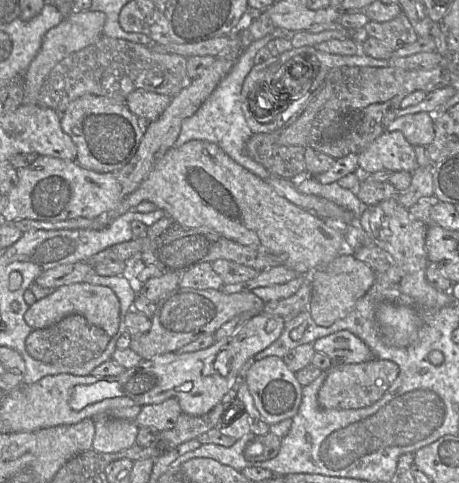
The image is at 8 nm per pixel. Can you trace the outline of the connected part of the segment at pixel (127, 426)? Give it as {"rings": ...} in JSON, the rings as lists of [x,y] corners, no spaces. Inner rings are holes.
{"rings":[[[92,418],[95,436],[92,449],[100,453],[117,453],[136,444],[139,427],[134,421],[114,418]]]}

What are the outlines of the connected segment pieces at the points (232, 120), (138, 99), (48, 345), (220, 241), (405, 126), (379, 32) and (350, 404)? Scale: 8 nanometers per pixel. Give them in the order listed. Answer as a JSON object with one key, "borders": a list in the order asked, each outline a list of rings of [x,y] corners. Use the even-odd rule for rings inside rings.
{"borders":[[[[267,34],[252,42],[240,55],[230,72],[219,82],[214,91],[202,103],[199,109],[190,117],[183,120],[181,130],[173,148],[178,148],[191,140],[202,140],[218,145],[235,162],[263,180],[272,175],[265,167],[254,161],[245,153],[245,144],[253,135],[241,110],[240,94],[243,82],[254,66],[256,53],[267,45],[277,35]]],[[[142,89],[132,91],[126,98],[125,105],[138,118],[154,121],[168,107],[172,97]]],[[[69,315],[56,324],[32,330],[25,346],[29,355],[45,364],[55,366],[81,366],[99,357],[106,349],[111,337],[101,328],[90,324],[83,316]]],[[[141,221],[131,222],[131,230],[133,239],[144,239],[141,251],[143,263],[156,266],[163,274],[174,273],[181,276],[197,264],[212,263],[218,259],[233,261],[251,267],[258,272],[282,265],[282,259],[279,255],[271,253],[264,247],[242,245],[209,229],[183,228],[178,224],[172,224],[164,233],[151,241],[146,239],[148,227]]],[[[428,112],[396,117],[387,127],[387,131],[402,132],[413,147],[428,146],[434,139],[434,115]]],[[[402,11],[394,19],[386,22],[369,21],[364,29],[392,50],[414,43],[418,36],[406,14]]],[[[372,359],[357,364],[333,364],[326,372],[317,400],[324,409],[359,409],[377,402],[399,373],[396,363],[389,360]]]]}

